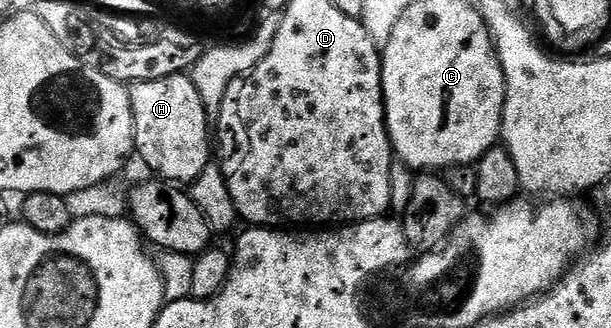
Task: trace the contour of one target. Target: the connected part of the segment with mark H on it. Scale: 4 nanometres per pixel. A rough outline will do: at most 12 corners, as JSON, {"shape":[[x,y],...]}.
{"shape":[[182,71],[129,92],[137,157],[189,187],[213,157]]}

